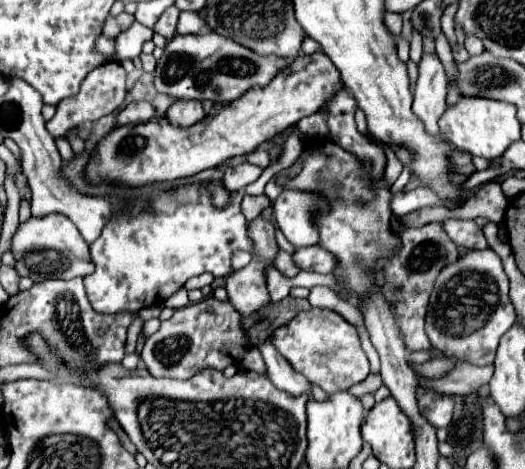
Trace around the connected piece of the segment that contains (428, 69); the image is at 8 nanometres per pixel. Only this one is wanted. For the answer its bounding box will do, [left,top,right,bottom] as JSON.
[414,54,448,134]

